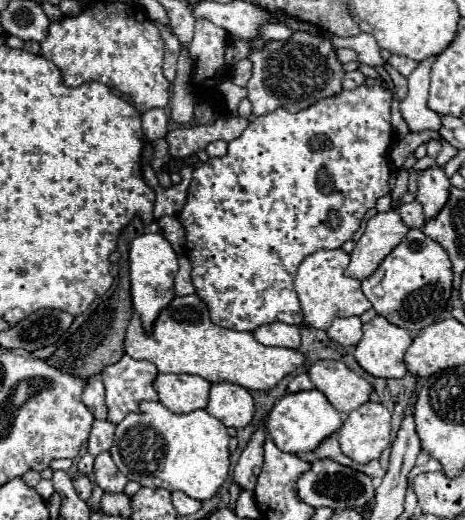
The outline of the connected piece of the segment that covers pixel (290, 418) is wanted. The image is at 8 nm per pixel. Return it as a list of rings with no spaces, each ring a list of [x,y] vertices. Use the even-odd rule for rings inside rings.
[[[304,390],[304,392],[294,392],[282,396],[274,408],[268,414],[266,428],[270,432],[272,442],[290,454],[298,452],[312,452],[326,436],[336,432],[340,428],[340,412],[328,402],[328,398],[320,390]]]

